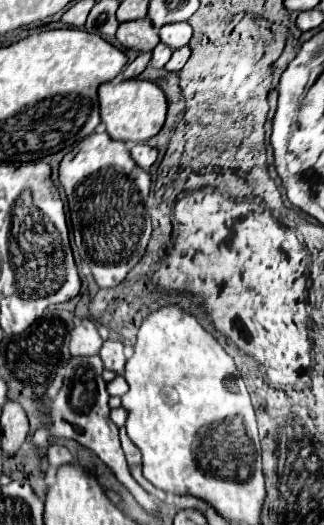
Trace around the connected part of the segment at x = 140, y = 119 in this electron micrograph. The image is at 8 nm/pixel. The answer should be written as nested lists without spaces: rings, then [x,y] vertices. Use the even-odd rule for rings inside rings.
[[[128,79],[120,83],[110,81],[110,83],[100,85],[98,97],[100,97],[100,117],[102,117],[102,123],[106,125],[106,133],[112,139],[146,143],[164,125],[166,109],[168,109],[166,95],[152,81],[142,81],[142,79]]]

